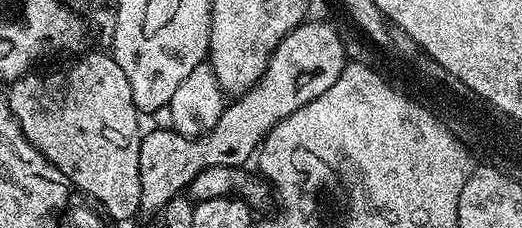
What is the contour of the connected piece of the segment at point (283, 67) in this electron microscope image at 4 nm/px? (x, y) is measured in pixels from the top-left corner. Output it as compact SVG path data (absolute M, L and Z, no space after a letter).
M305 21L295 27L280 42L278 49L274 49L274 53L266 65L266 73L262 73L260 80L245 95L235 96L225 106L222 117L218 121L218 125L214 125L214 129L195 137L183 135L162 126L157 126L156 131L145 130L138 149L138 173L142 181L141 212L163 212L164 206L174 196L187 192L188 186L194 181L194 177L198 177L198 173L202 173L202 169L244 167L247 164L247 159L251 155L253 158L259 152L261 143L268 138L274 125L278 125L286 117L290 117L290 113L298 113L298 109L302 109L302 105L310 105L310 101L314 101L314 97L322 97L322 93L326 93L326 89L330 89L330 85L334 85L334 81L338 81L346 62L344 43L340 40L339 33L330 24L331 22L328 21Z

